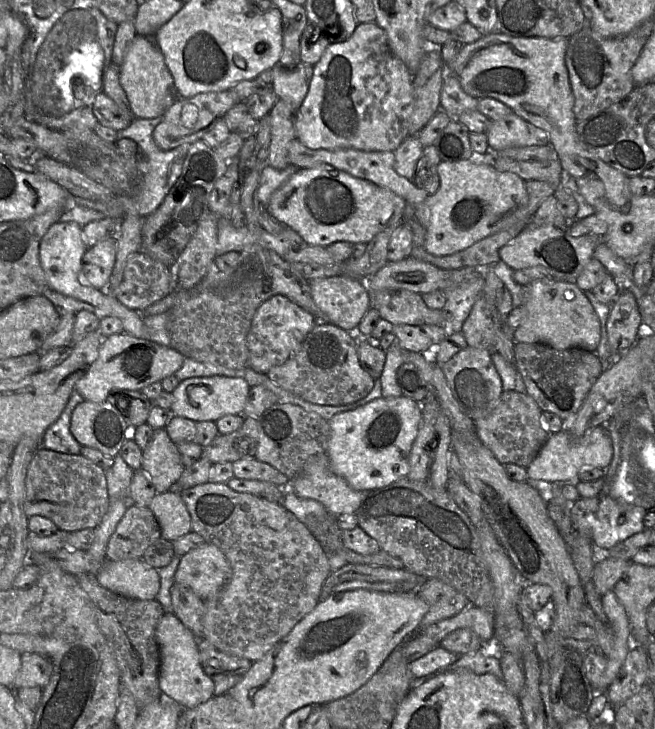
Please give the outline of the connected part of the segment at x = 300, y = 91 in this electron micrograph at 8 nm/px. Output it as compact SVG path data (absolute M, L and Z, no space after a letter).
M280 65L272 69L272 87L278 99L288 102L293 108L299 109L307 92L308 83L303 74L303 68L287 69Z

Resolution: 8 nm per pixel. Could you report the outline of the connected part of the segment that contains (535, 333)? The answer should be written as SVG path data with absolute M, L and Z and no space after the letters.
M534 282L524 286L523 304L527 310L524 322L514 331L514 340L519 343L541 343L555 349L582 349L596 353L600 342L600 321L585 293L575 283Z

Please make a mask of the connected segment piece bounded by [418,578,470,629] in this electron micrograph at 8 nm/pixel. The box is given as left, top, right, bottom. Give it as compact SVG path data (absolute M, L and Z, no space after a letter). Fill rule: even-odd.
M434 578L425 579L418 594L430 605L430 609L423 617L419 629L455 616L470 605L466 596Z

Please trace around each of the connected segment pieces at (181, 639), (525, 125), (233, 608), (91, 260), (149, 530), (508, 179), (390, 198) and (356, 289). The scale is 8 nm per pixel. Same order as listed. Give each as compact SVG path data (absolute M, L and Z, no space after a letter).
M165 612L155 630L160 651L159 685L161 691L171 700L184 708L194 708L207 702L214 696L215 684L201 665L198 639L173 614Z
M514 112L492 121L486 134L491 151L500 151L509 147L543 146L550 143L546 131Z
M206 482L188 489L179 490L180 496L184 501L191 517L192 530L201 535L209 544L217 546L226 556L231 566L231 578L228 583L219 590L213 597L203 601L204 617L202 638L211 642L217 649L234 655L246 658L252 662L260 659L275 644L287 636L292 629L307 615L316 605L323 599L323 586L331 573L328 557L321 544L314 538L307 527L289 510L287 510L281 502L271 502L264 498L249 494L239 493L230 489L226 483Z
M108 237L89 247L82 257L80 281L84 286L105 290L116 262L116 237Z
M136 504L130 505L109 539L106 552L107 561L141 559L145 551L160 538L162 538L161 529L151 509L139 507Z
M477 159L441 161L437 167L440 187L424 204L429 208L424 249L435 256L462 251L502 229L502 220L528 204L526 181L514 173L501 172Z
M327 164L299 168L265 206L275 220L298 233L305 243L323 247L339 241L367 244L389 226L403 224L405 208L406 201L390 190Z
M347 276L308 280L312 298L326 322L354 333L370 307L365 283Z

